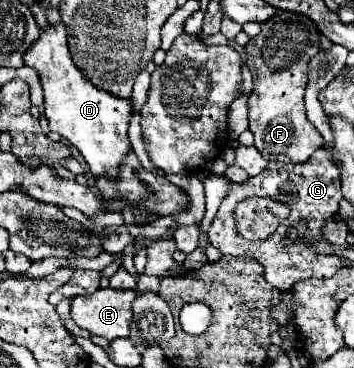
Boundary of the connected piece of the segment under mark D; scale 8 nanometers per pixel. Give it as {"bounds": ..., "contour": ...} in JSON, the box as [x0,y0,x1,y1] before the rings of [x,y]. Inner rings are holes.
{"bounds":[23,22,131,178],"contour":[[[59,22],[57,26],[47,26],[41,30],[41,36],[31,44],[31,48],[23,54],[25,66],[31,66],[41,80],[43,96],[45,96],[45,112],[49,130],[61,134],[69,140],[85,158],[95,178],[101,174],[117,176],[119,162],[129,152],[129,118],[131,118],[131,102],[125,98],[111,96],[101,88],[95,88],[83,72],[73,64],[69,48],[67,48],[67,34],[65,24]]]}

